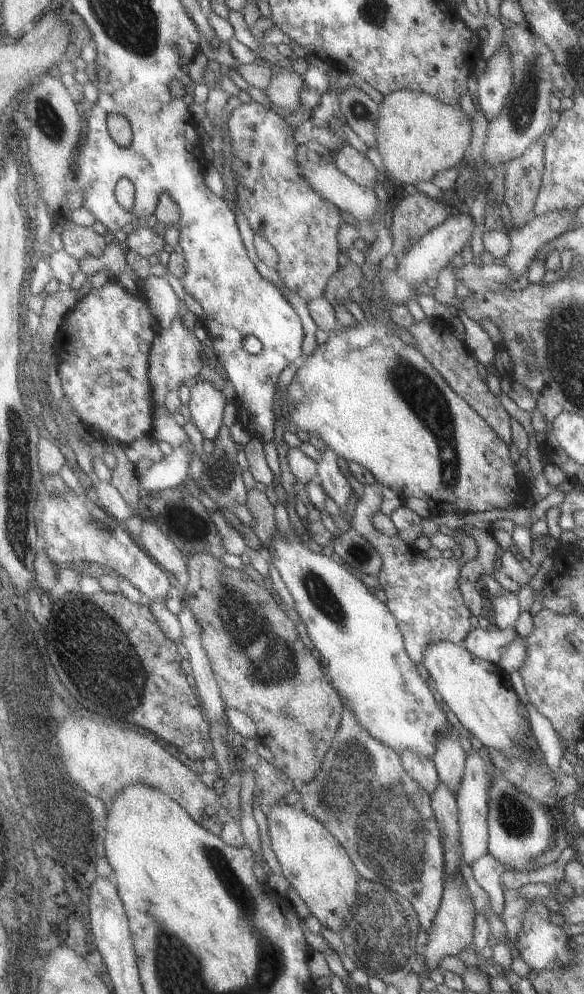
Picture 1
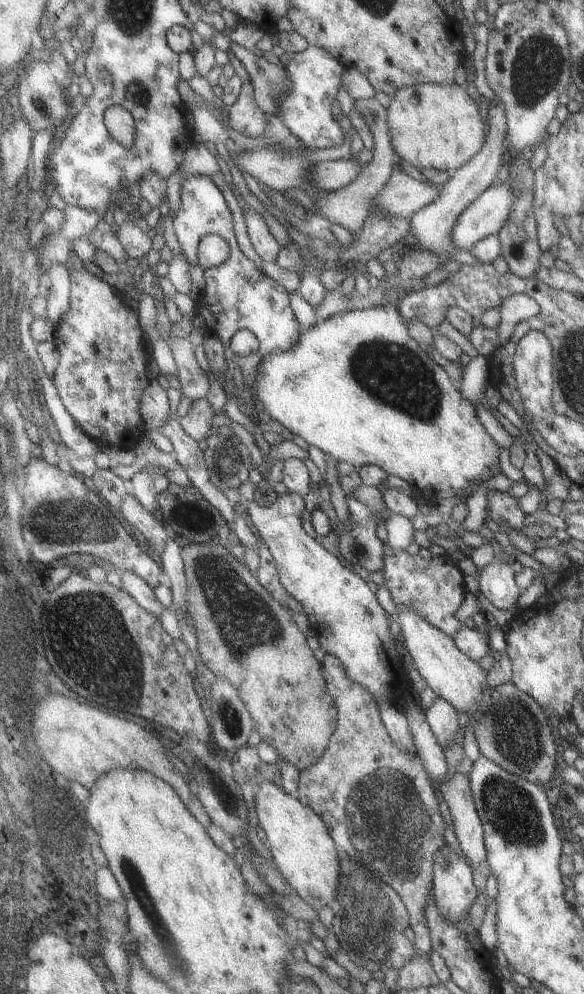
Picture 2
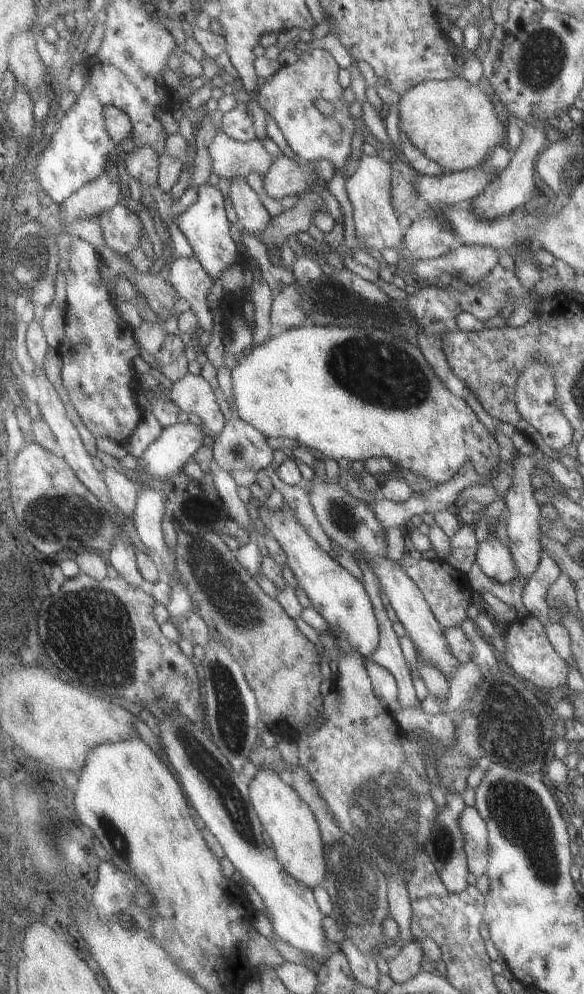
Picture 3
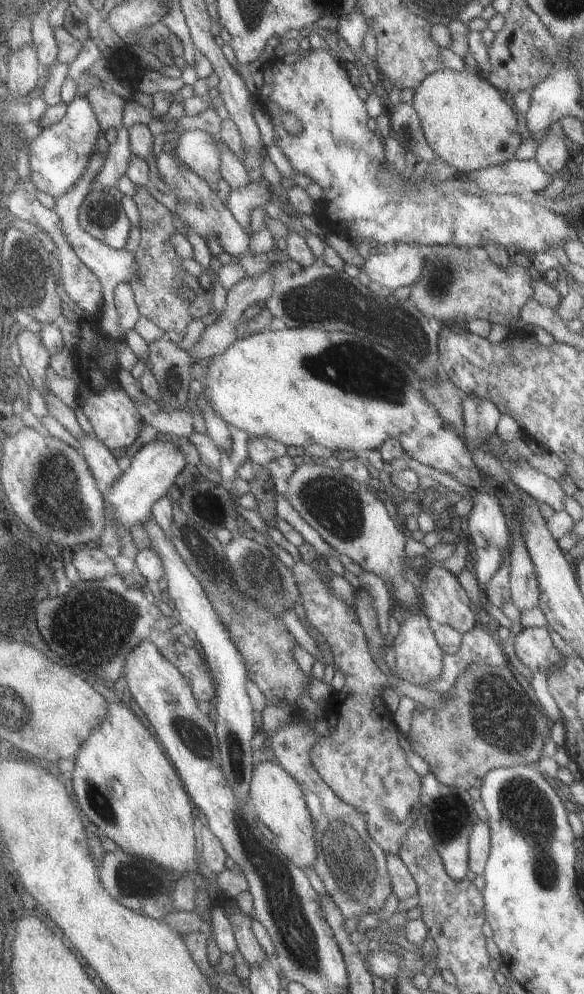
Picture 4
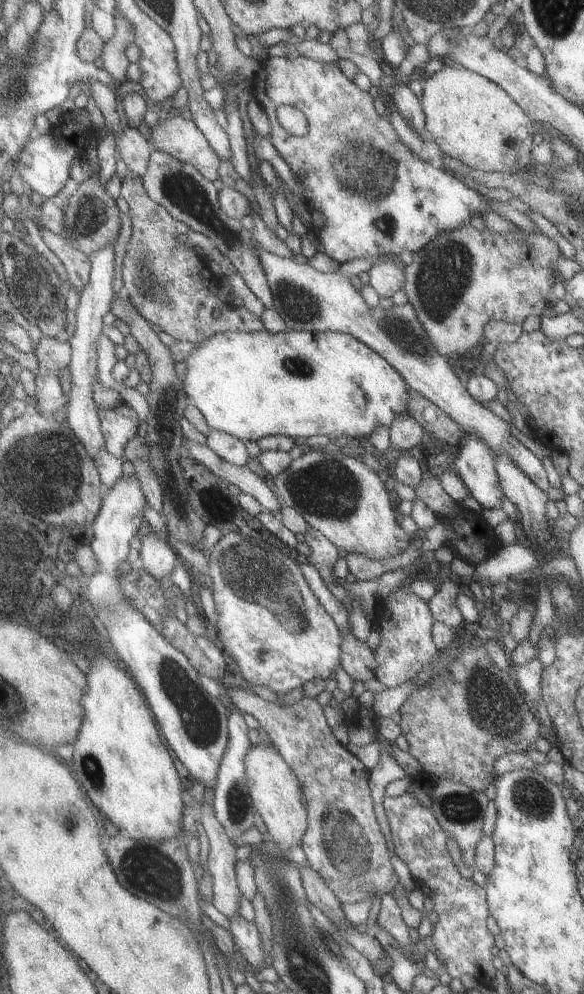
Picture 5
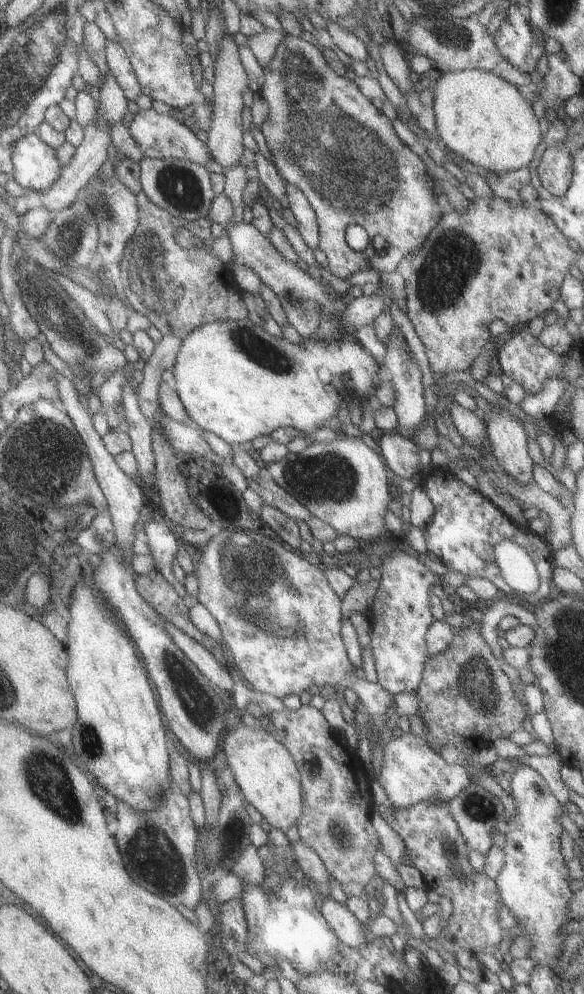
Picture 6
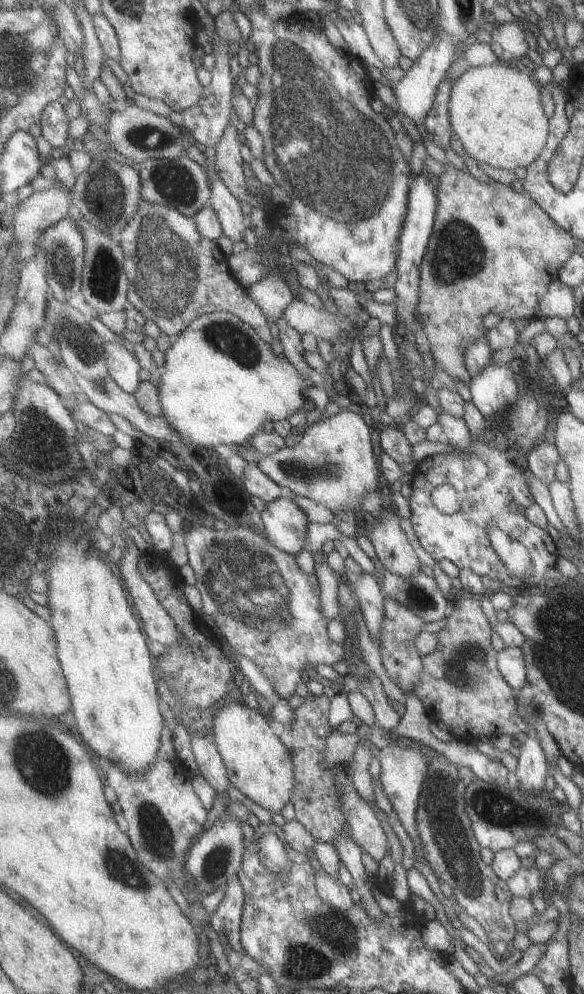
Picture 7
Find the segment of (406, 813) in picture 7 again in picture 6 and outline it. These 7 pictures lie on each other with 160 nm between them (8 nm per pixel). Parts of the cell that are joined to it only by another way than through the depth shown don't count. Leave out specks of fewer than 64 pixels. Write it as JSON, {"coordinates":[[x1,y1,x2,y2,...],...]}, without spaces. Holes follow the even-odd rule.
{"coordinates":[[409,732,395,734,382,746,376,780,395,808,407,808,421,800,449,801,471,783,463,766,446,764,425,740]]}

